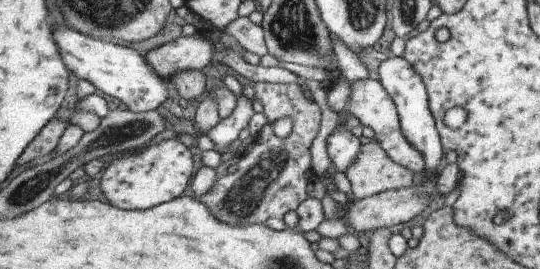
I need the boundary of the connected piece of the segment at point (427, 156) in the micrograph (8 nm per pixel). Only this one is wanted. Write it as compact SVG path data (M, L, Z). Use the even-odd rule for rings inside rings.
M388 56L387 59L383 60L378 66L377 78L396 106L402 137L416 149L424 160L423 182L427 182L435 175L435 168L439 166L439 160L445 152L441 148L433 117L428 111L426 90L423 83L419 75L416 75L406 63L406 60L403 60L403 57Z

